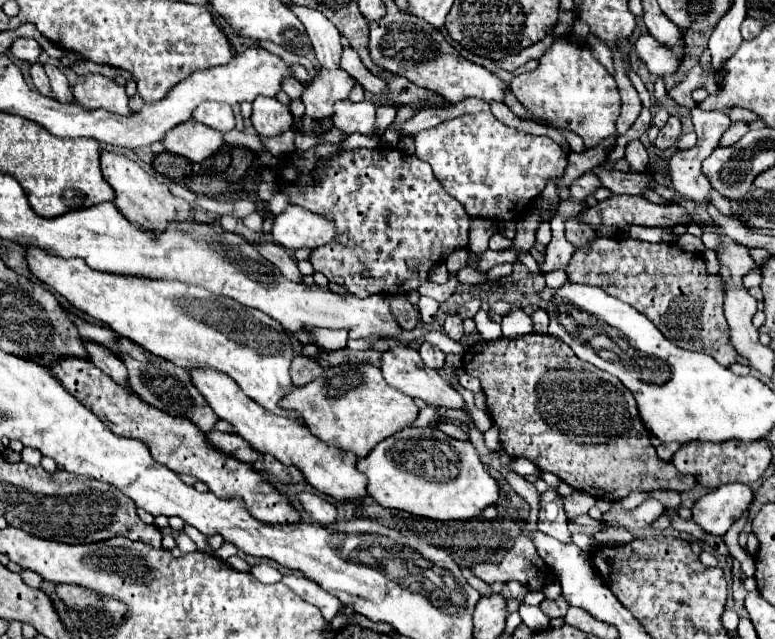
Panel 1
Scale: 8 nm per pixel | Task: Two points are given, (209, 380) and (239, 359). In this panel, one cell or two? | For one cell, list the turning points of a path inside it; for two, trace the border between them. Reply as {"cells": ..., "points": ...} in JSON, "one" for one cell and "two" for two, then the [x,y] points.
{"cells":"two","points":[[189,372],[194,369],[219,371],[231,377],[250,399],[259,403],[265,410],[276,415],[294,418]]}

